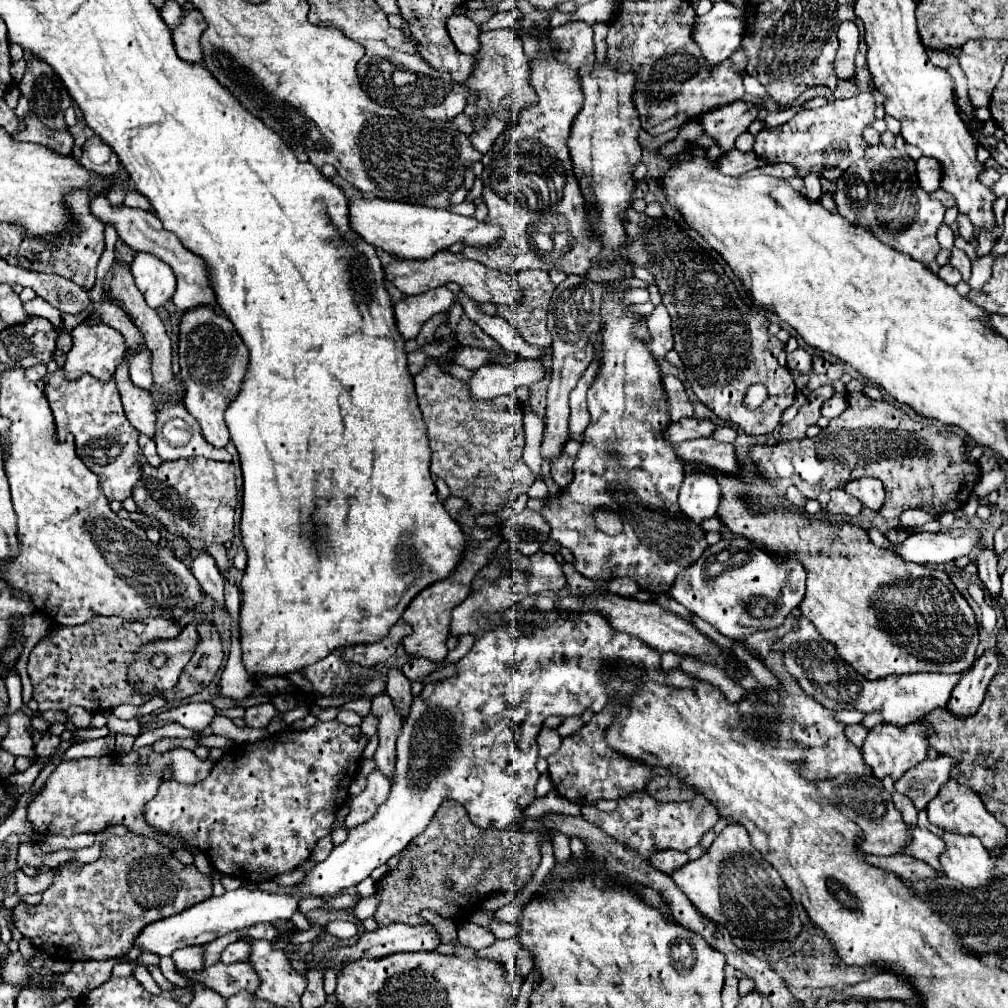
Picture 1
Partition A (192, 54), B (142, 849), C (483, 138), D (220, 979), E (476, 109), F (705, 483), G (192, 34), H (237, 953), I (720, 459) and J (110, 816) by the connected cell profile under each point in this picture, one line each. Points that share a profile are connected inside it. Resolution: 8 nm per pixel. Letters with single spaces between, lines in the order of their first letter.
A G
B
C
D
E
F
H
I
J

